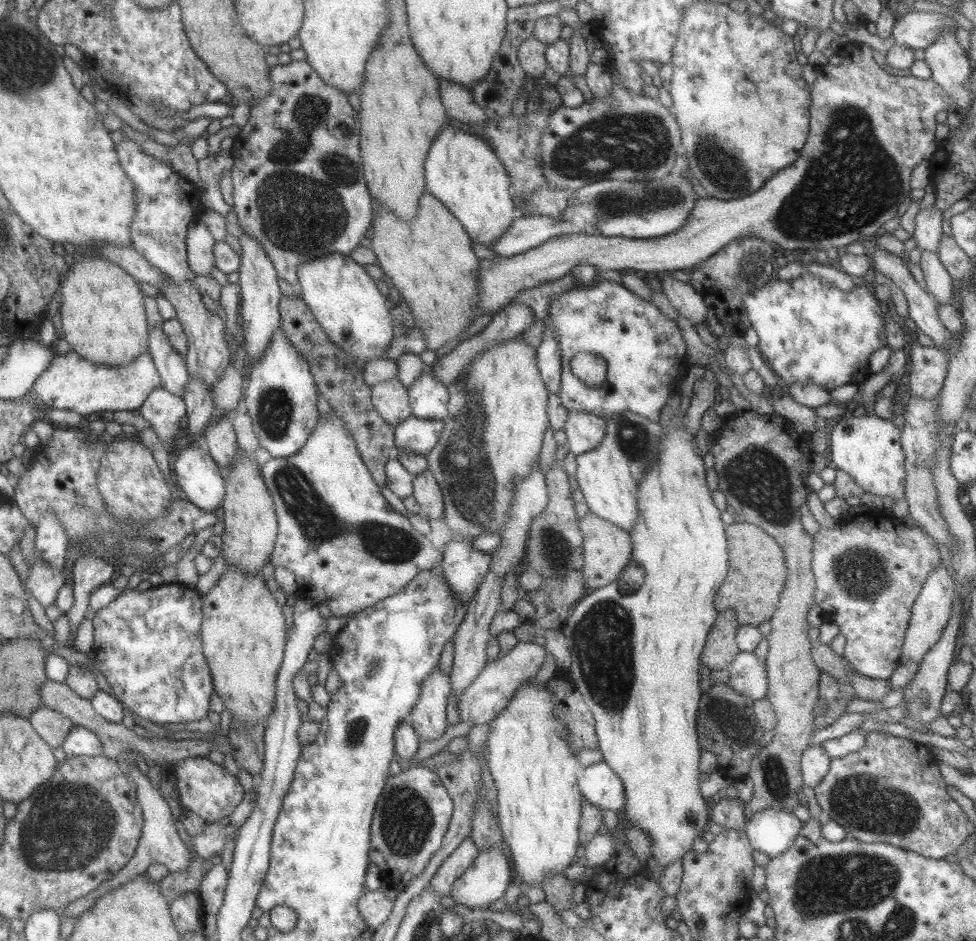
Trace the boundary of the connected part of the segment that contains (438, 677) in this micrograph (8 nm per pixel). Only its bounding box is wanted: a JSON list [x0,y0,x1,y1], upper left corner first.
[408,666,450,741]

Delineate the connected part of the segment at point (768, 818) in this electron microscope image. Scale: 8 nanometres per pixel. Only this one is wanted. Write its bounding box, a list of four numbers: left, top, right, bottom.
[743,809,801,859]

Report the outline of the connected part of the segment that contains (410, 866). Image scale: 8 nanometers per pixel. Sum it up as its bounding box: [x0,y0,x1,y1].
[368,764,453,892]

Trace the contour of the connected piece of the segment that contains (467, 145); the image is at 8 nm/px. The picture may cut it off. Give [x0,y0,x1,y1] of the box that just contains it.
[423,124,516,248]

